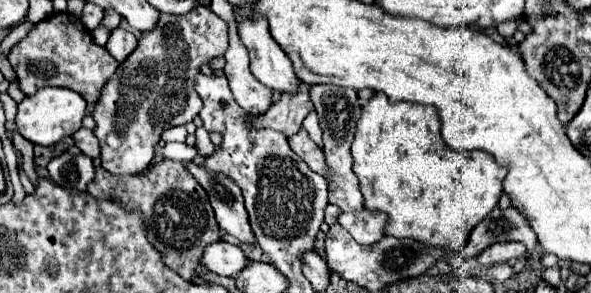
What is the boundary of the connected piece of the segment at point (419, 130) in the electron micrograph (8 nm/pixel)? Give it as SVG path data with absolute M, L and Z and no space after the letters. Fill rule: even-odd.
M374 93L374 97L368 101L368 105L362 109L362 115L358 119L358 129L356 129L356 139L352 143L352 157L354 157L354 173L360 181L360 191L364 195L364 207L372 209L372 211L384 211L388 213L390 221L386 225L386 231L388 235L392 237L412 237L412 239L418 239L426 245L440 245L440 247L448 247L448 249L462 249L464 247L464 241L468 241L468 233L472 231L472 225L480 223L498 203L500 195L502 195L502 181L508 173L506 167L500 167L496 165L496 161L492 159L492 155L488 153L476 153L476 151L454 151L452 147L448 147L444 141L442 141L442 135L440 135L440 115L438 115L438 109L432 107L432 105L420 105L420 103L390 103L388 97L384 93Z

